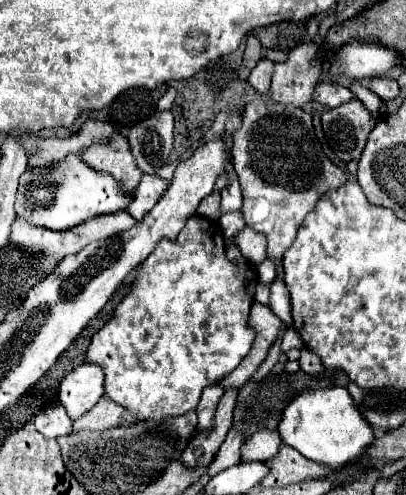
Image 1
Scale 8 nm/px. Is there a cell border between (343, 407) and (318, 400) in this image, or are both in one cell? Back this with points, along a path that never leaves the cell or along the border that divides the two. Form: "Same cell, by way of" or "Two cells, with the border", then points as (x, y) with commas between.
Same cell, by way of (339, 406)

